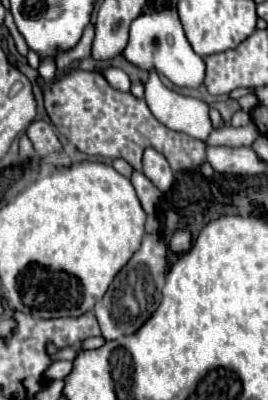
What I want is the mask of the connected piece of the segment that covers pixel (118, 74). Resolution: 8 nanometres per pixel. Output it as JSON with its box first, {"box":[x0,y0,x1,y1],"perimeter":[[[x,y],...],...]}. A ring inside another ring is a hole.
{"box":[104,67,130,91],"perimeter":[[[108,67],[104,71],[104,77],[108,79],[108,83],[118,89],[118,91],[130,91],[130,79],[128,75],[122,71],[122,69],[114,69],[114,67]]]}

